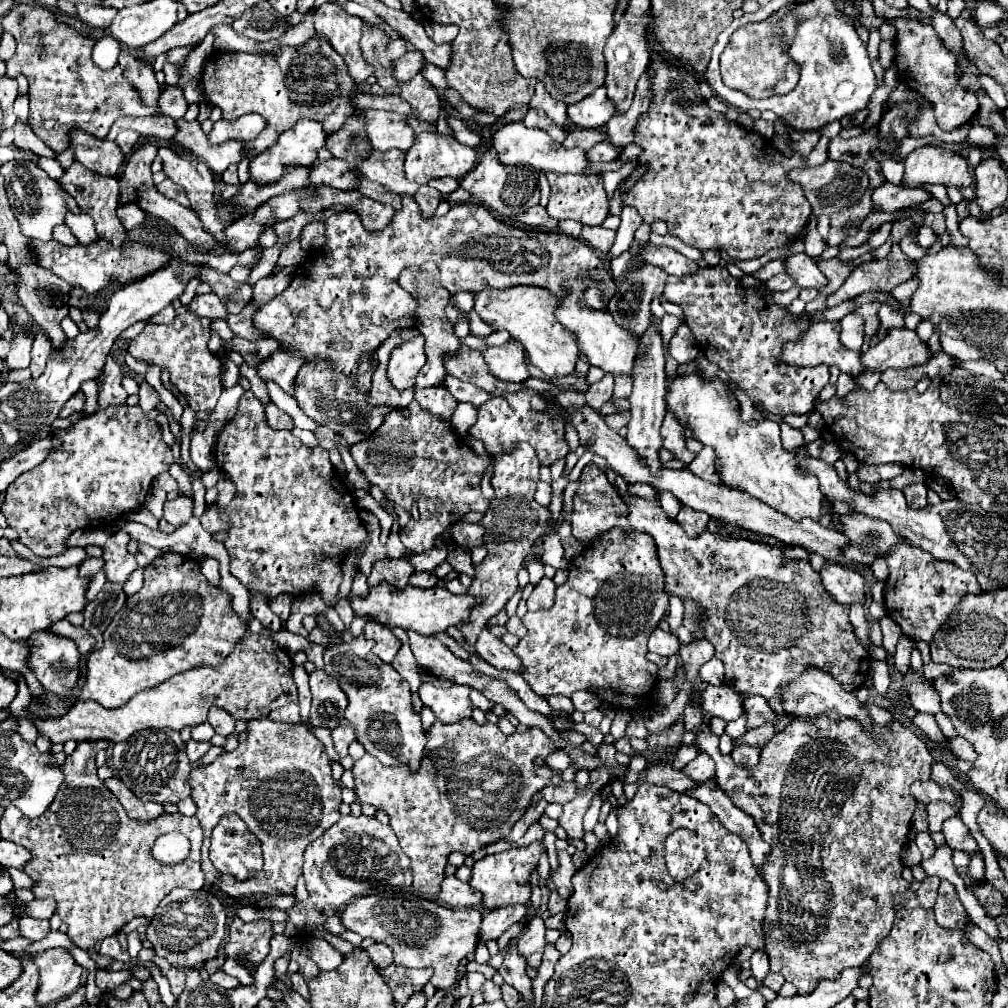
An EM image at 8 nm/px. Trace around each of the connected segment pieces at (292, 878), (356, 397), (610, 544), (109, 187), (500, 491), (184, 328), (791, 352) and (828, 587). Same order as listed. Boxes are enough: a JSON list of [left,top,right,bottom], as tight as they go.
[[189,719,341,897],[295,359,391,445],[513,527,669,709],[60,161,127,248],[491,443,539,499],[129,313,223,411],[781,321,861,377],[821,563,867,605]]

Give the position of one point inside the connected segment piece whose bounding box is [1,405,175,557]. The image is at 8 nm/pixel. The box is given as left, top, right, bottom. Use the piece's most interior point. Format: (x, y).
(103, 466)

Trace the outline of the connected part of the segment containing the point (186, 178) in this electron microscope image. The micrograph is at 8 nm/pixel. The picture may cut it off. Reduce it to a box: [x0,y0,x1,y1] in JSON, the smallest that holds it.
[159,147,227,239]

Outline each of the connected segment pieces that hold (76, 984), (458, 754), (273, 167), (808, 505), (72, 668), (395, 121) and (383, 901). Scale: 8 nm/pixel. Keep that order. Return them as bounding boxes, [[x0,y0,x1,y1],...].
[[33,949,83,1006],[353,717,555,895],[249,119,325,187],[667,373,831,527],[29,631,79,695],[365,111,413,151],[341,893,483,989]]

